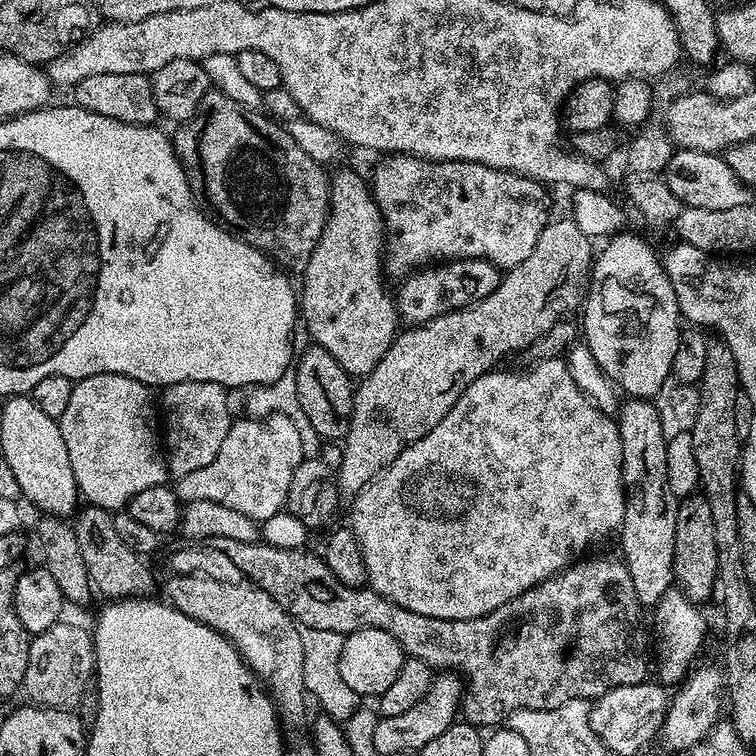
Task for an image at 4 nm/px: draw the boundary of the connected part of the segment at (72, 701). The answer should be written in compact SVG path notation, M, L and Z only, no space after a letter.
M61 622L31 637L26 658L26 674L22 685L23 695L28 695L33 705L41 708L77 707L88 684L93 683L96 667L96 646L91 631L76 624Z

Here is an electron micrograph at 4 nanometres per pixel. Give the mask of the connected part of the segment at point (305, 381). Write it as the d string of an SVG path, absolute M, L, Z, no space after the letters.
M311 346L299 356L294 364L294 372L296 368L296 401L295 403L304 412L304 420L307 427L315 432L321 441L336 440L343 441L344 435L348 433L348 423L352 417L352 394L354 391L353 381L348 373L342 370L342 366L338 366L338 362L330 354L330 350L319 346Z

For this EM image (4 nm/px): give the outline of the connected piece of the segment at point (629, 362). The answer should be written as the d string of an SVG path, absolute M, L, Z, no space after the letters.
M624 230L611 237L605 244L608 245L606 245L601 252L599 249L599 251L595 253L592 262L590 283L587 285L586 299L582 304L582 309L584 308L584 336L582 336L582 340L594 354L594 358L598 362L600 369L608 375L608 379L612 381L613 385L615 385L625 397L654 398L658 394L658 390L662 390L662 382L666 382L672 374L674 353L676 347L678 347L678 338L682 331L682 317L680 315L680 307L678 306L678 298L674 294L674 286L666 274L661 257L658 255L658 252L656 256L655 250L652 249L642 237L631 236L628 230Z

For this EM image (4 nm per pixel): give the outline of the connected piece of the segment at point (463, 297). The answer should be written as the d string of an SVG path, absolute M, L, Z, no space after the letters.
M449 260L436 262L425 266L405 277L400 288L400 293L395 293L397 313L408 319L409 325L425 324L443 312L455 312L470 306L486 294L493 292L500 285L502 272L495 264L488 260Z

